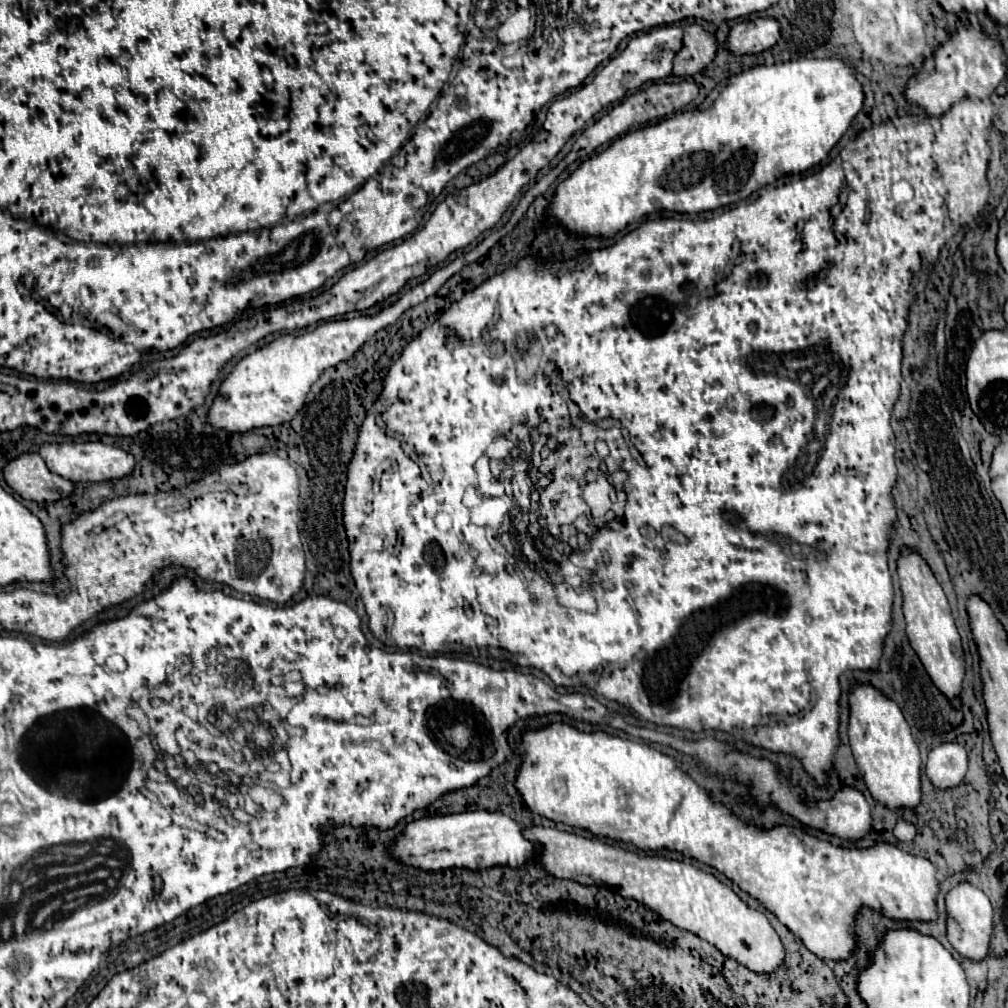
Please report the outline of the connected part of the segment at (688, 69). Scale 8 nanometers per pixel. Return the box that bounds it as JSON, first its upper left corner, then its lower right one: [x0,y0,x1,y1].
[674,23,718,75]

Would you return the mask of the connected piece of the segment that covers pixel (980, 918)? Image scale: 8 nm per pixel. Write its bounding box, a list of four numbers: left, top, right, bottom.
[946,883,992,959]

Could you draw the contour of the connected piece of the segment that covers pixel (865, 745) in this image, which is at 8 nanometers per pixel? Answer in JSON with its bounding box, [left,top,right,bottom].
[850,687,922,811]

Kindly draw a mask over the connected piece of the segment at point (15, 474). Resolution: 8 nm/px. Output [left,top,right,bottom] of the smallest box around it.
[4,451,74,501]

